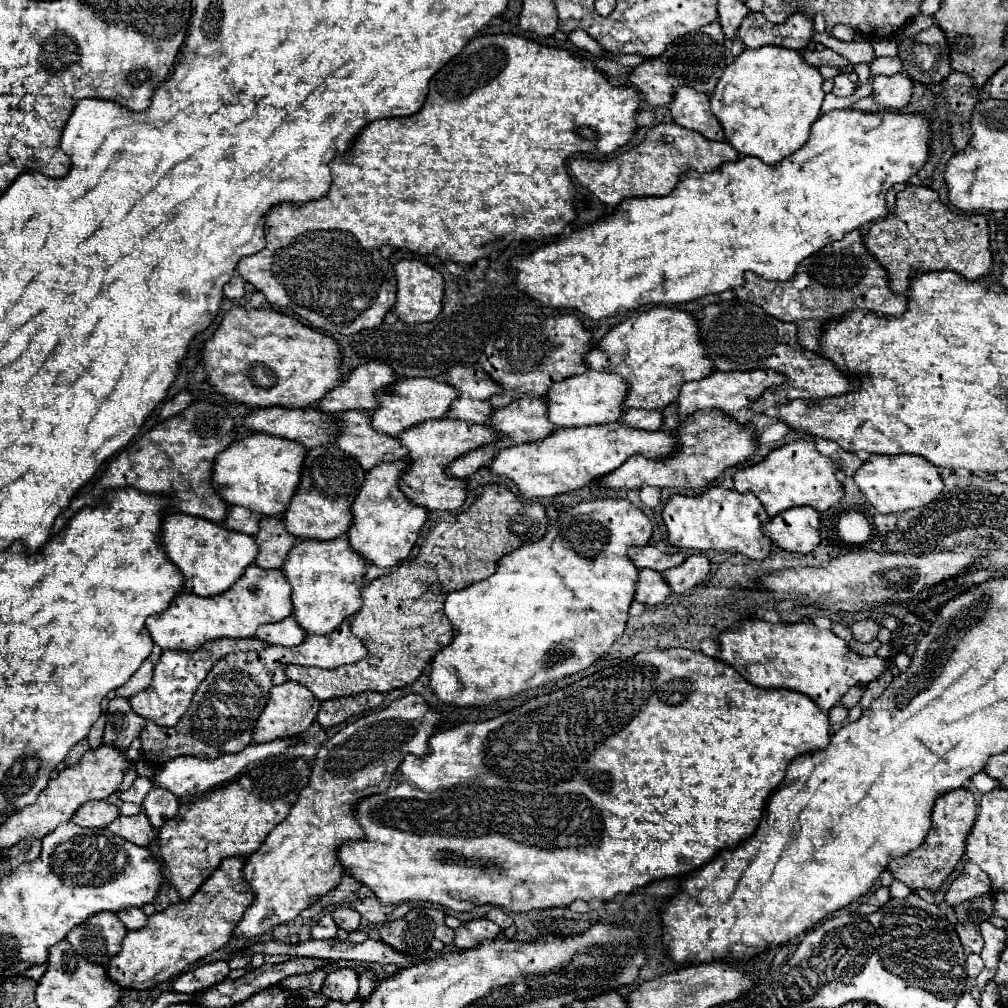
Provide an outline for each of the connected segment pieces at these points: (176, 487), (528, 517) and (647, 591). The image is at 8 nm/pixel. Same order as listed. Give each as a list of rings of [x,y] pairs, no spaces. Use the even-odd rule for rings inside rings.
[[[195,402],[185,412],[157,424],[137,442],[121,450],[107,466],[105,474],[87,494],[79,494],[71,500],[67,516],[77,514],[83,506],[101,504],[105,494],[117,488],[135,488],[145,494],[157,494],[171,498],[171,508],[189,516],[209,518],[211,522],[225,520],[227,504],[215,494],[209,476],[215,456],[225,450],[233,438],[235,422],[227,416],[217,402]]]
[[[487,484],[483,492],[475,498],[475,502],[459,514],[449,514],[443,516],[435,522],[435,526],[427,532],[419,554],[397,568],[395,574],[383,574],[371,584],[363,586],[361,596],[363,596],[363,606],[351,620],[351,632],[359,634],[367,648],[365,660],[359,660],[351,666],[341,666],[333,670],[321,668],[307,668],[307,666],[295,666],[287,664],[285,666],[285,676],[287,680],[299,682],[305,688],[309,688],[321,702],[337,696],[355,696],[365,690],[373,692],[389,692],[395,688],[409,686],[415,682],[423,670],[429,666],[431,658],[443,650],[445,646],[451,644],[453,640],[453,628],[451,622],[447,620],[443,612],[443,602],[451,590],[461,590],[465,586],[471,586],[479,580],[485,580],[495,572],[497,560],[507,554],[517,550],[521,544],[535,542],[547,532],[547,516],[545,508],[541,504],[527,504],[521,502],[505,484]]]
[[[639,570],[639,578],[635,582],[635,600],[641,602],[645,608],[655,608],[657,604],[665,602],[671,594],[669,586],[665,584],[663,576],[655,570]]]

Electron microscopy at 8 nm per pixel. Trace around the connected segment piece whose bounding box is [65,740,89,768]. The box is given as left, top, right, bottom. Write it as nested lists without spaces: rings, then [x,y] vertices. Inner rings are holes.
[[[81,740],[81,744],[77,744],[75,748],[71,748],[71,752],[67,754],[67,758],[65,758],[65,766],[67,768],[71,768],[71,766],[75,766],[81,758],[83,758],[83,754],[89,750],[89,744],[87,744],[87,740]]]

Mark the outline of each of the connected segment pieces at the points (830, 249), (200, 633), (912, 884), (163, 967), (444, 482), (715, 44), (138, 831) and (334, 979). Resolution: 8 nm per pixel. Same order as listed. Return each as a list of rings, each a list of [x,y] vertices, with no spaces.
[[[853,230],[841,240],[831,242],[821,248],[821,282],[797,290],[791,280],[787,282],[769,282],[753,272],[745,272],[745,284],[735,288],[735,298],[743,302],[753,302],[761,306],[767,314],[775,316],[781,322],[797,324],[797,338],[805,350],[819,352],[817,336],[823,324],[831,318],[839,318],[849,310],[871,310],[877,314],[899,316],[905,312],[905,296],[893,294],[887,284],[887,274],[881,264],[865,250],[861,232]]]
[[[251,564],[245,574],[223,594],[201,598],[197,594],[181,592],[165,612],[147,618],[147,630],[155,644],[163,650],[197,650],[215,638],[253,638],[259,624],[277,622],[291,616],[291,586],[281,570],[261,570]]]
[[[957,788],[953,792],[939,796],[939,800],[935,802],[933,814],[931,814],[933,826],[931,826],[925,842],[917,850],[891,860],[889,870],[895,874],[897,880],[905,882],[911,890],[917,890],[917,888],[937,890],[941,886],[941,882],[953,872],[959,858],[963,856],[965,838],[975,822],[975,816],[977,816],[977,802],[975,802],[975,796],[971,790]]]
[[[225,858],[189,900],[171,904],[149,916],[143,928],[129,930],[121,942],[121,952],[113,956],[107,966],[109,980],[123,990],[151,990],[153,986],[187,972],[201,958],[225,946],[245,908],[253,900],[241,870],[243,858]]]
[[[437,418],[437,420],[425,420],[421,424],[415,424],[409,428],[409,432],[401,432],[399,440],[409,450],[407,454],[407,468],[399,478],[399,490],[407,496],[409,502],[417,506],[425,506],[425,510],[457,510],[467,496],[467,484],[465,480],[455,480],[445,476],[445,466],[483,444],[489,444],[495,438],[495,434],[487,426],[479,424],[467,424],[459,420],[449,418]]]
[[[719,22],[699,28],[695,34],[685,34],[677,42],[669,44],[665,52],[657,58],[647,58],[643,64],[629,72],[629,82],[645,96],[645,102],[651,106],[667,106],[673,100],[673,94],[679,86],[695,88],[697,92],[711,94],[717,80],[721,78],[725,66],[731,62],[725,50],[725,34]]]
[[[139,812],[137,816],[119,816],[107,826],[107,830],[137,846],[147,846],[155,838],[153,826],[149,824],[149,818],[145,816],[145,812]]]
[[[335,968],[327,974],[321,992],[331,1000],[351,1002],[357,998],[357,988],[359,988],[359,980],[353,968]]]

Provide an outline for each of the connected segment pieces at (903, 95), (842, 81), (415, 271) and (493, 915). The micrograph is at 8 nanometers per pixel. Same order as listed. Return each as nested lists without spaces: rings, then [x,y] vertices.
[[[901,72],[873,78],[873,98],[881,110],[903,110],[909,104],[911,92],[913,80]]]
[[[839,74],[833,78],[835,80],[835,86],[833,86],[833,94],[835,96],[851,96],[855,92],[855,84],[847,78],[847,74]]]
[[[403,258],[395,264],[395,278],[397,278],[397,300],[393,306],[393,312],[399,320],[407,324],[417,322],[429,322],[441,312],[441,300],[443,300],[443,276],[441,272],[433,270],[425,262],[417,258]]]
[[[493,908],[489,914],[487,914],[487,920],[491,920],[491,922],[495,922],[501,930],[505,930],[505,928],[509,928],[511,924],[513,924],[513,920],[511,920],[511,916],[507,916],[501,908]]]

